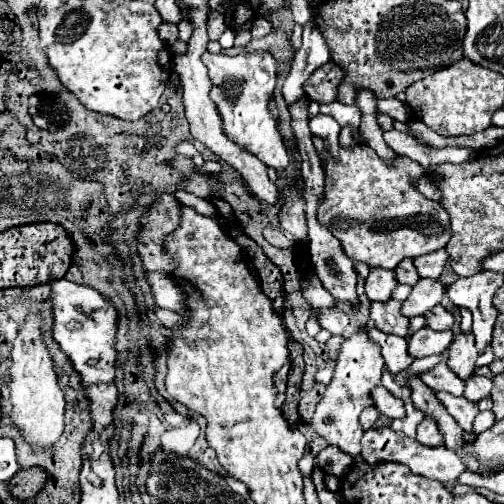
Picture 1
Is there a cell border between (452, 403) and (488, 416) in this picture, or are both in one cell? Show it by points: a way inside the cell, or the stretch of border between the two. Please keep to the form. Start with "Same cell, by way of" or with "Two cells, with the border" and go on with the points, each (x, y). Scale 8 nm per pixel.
Two cells, with the border (472, 432), (474, 419), (476, 418), (476, 415), (480, 412)

